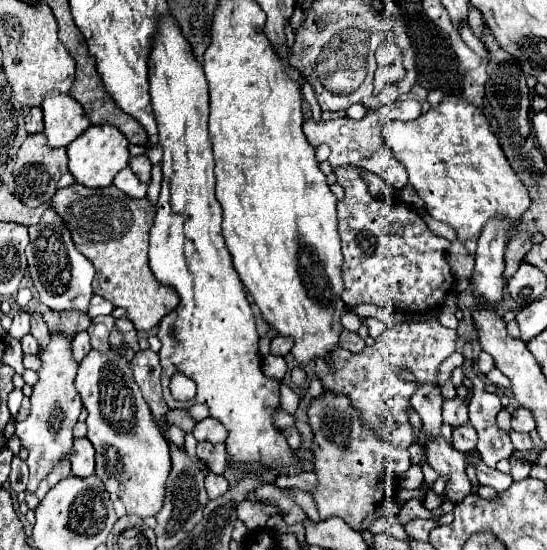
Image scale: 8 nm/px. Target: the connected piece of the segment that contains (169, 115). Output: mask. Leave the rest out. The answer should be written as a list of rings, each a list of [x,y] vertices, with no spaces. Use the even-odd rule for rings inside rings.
[[[165,16],[165,20],[161,20],[161,24],[157,24],[157,36],[153,36],[153,48],[149,52],[149,96],[151,96],[151,108],[153,108],[153,114],[155,114],[155,122],[157,122],[157,128],[159,128],[159,144],[163,148],[163,184],[161,184],[161,194],[159,194],[159,200],[157,200],[157,216],[155,216],[155,222],[151,226],[151,238],[149,238],[149,264],[151,264],[151,270],[155,274],[155,278],[161,282],[161,284],[167,284],[167,286],[173,286],[181,298],[179,306],[167,314],[161,324],[159,324],[159,340],[163,342],[163,348],[159,352],[159,360],[161,360],[161,368],[163,368],[163,374],[161,374],[161,384],[163,384],[163,400],[167,402],[169,408],[183,408],[185,402],[177,402],[171,392],[169,392],[169,382],[171,382],[171,376],[181,372],[185,374],[187,378],[191,378],[195,384],[197,384],[197,394],[193,400],[187,402],[187,406],[191,404],[207,404],[211,408],[211,416],[217,418],[221,424],[225,424],[225,428],[229,430],[229,438],[225,442],[227,446],[227,454],[229,454],[229,460],[231,462],[261,462],[265,466],[271,466],[271,468],[279,468],[279,474],[299,474],[303,472],[303,468],[299,466],[297,458],[291,454],[291,448],[287,444],[287,440],[281,436],[281,432],[273,426],[273,410],[275,406],[279,406],[279,382],[277,380],[271,380],[267,378],[263,372],[261,372],[261,356],[259,356],[259,336],[257,336],[257,328],[255,328],[255,316],[251,312],[251,306],[249,306],[249,300],[247,300],[247,294],[243,290],[243,284],[233,268],[233,262],[231,262],[231,254],[223,242],[223,234],[221,234],[221,220],[223,220],[223,212],[221,212],[221,206],[215,198],[215,174],[213,174],[213,168],[215,168],[215,160],[213,160],[213,154],[211,154],[211,140],[209,140],[209,132],[207,132],[207,118],[209,118],[209,94],[207,94],[207,80],[205,80],[205,74],[203,74],[203,68],[201,68],[201,62],[197,62],[197,58],[193,56],[191,48],[189,48],[189,42],[181,36],[181,30],[177,28],[177,22],[173,20],[173,16]]]

